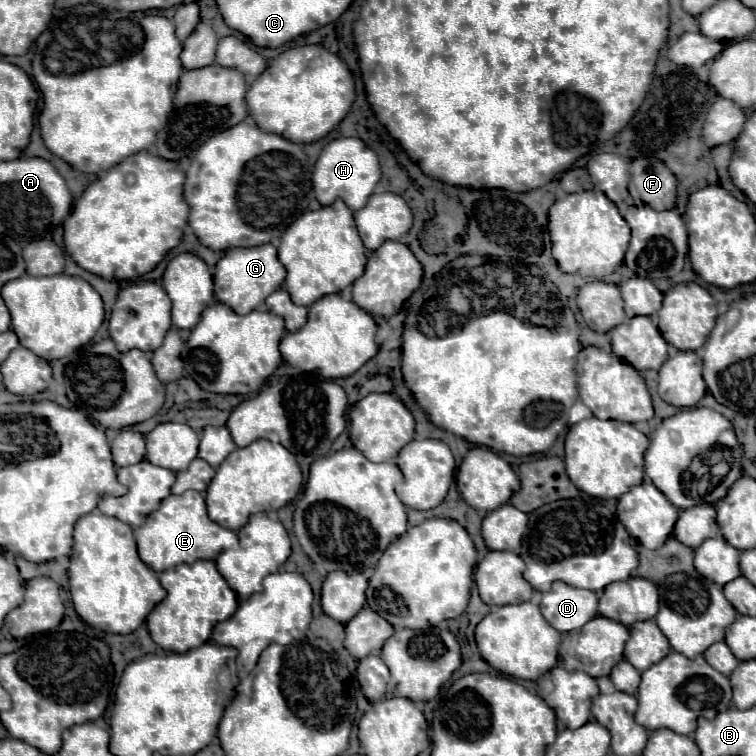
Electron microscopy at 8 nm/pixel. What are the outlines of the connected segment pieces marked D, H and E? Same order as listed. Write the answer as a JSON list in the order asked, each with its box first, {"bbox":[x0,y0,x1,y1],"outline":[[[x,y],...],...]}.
[{"bbox":[542,582,598,632],"outline":[[[554,582],[552,590],[542,594],[542,614],[560,632],[582,628],[598,614],[598,596],[592,590],[580,590],[564,582]]]},{"bbox":[312,138,380,210],"outline":[[[336,138],[330,144],[326,144],[318,156],[312,174],[314,194],[322,206],[328,206],[340,198],[350,210],[358,210],[366,206],[366,200],[374,192],[378,180],[380,180],[378,156],[360,138]]]},{"bbox":[134,490,240,572],"outline":[[[188,490],[180,496],[170,494],[166,500],[162,500],[160,508],[154,510],[146,522],[134,530],[134,536],[140,560],[154,572],[164,572],[184,562],[192,564],[196,560],[214,560],[224,550],[240,548],[238,536],[232,530],[222,528],[208,518],[204,496],[194,490]]]}]

